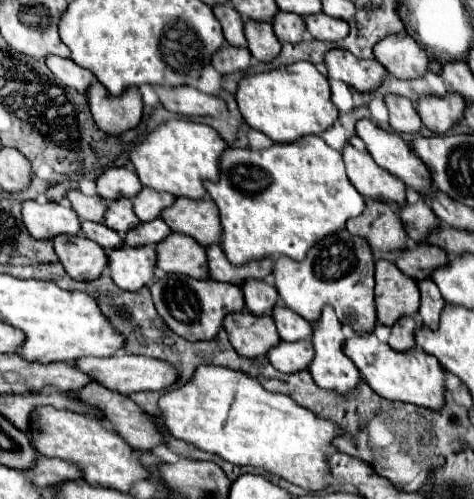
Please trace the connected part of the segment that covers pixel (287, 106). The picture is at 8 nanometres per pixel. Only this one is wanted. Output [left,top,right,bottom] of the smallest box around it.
[237,61,337,141]

